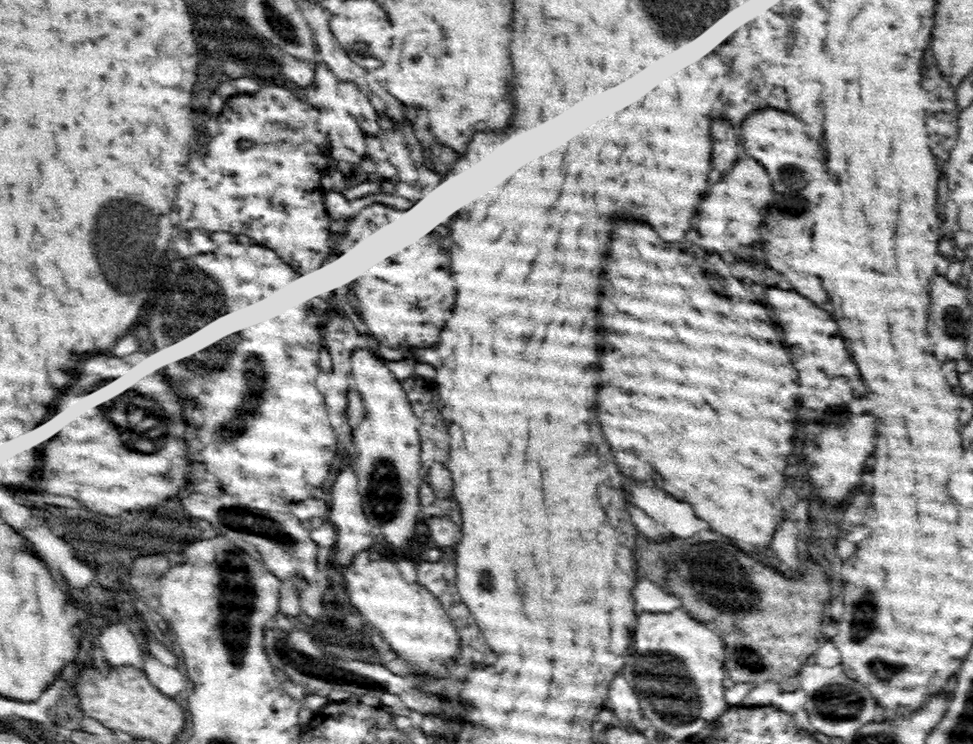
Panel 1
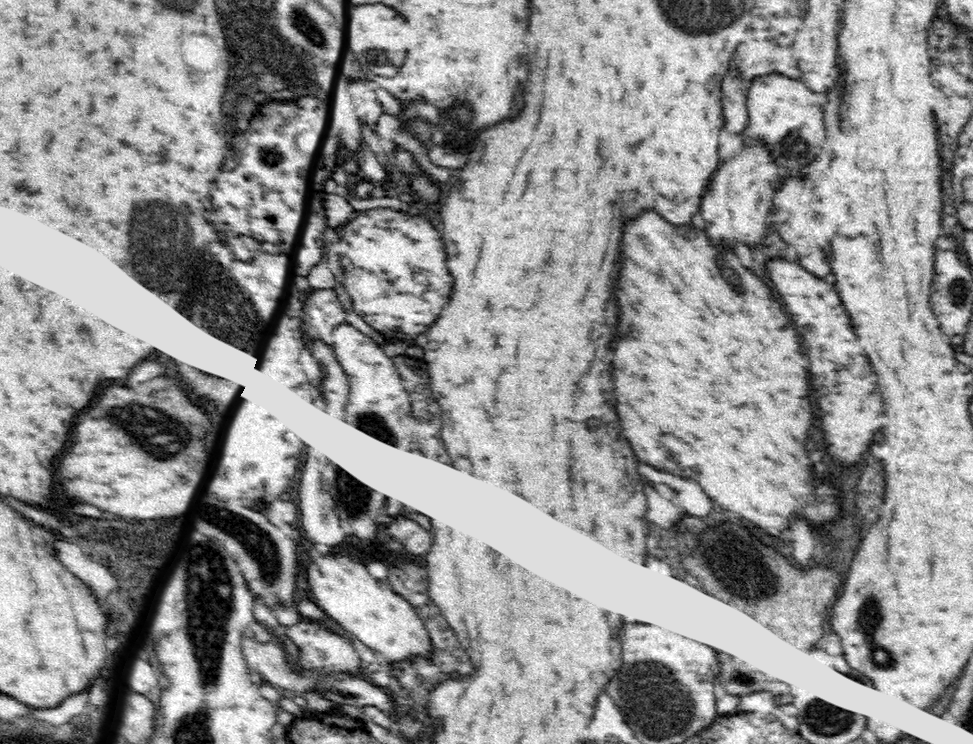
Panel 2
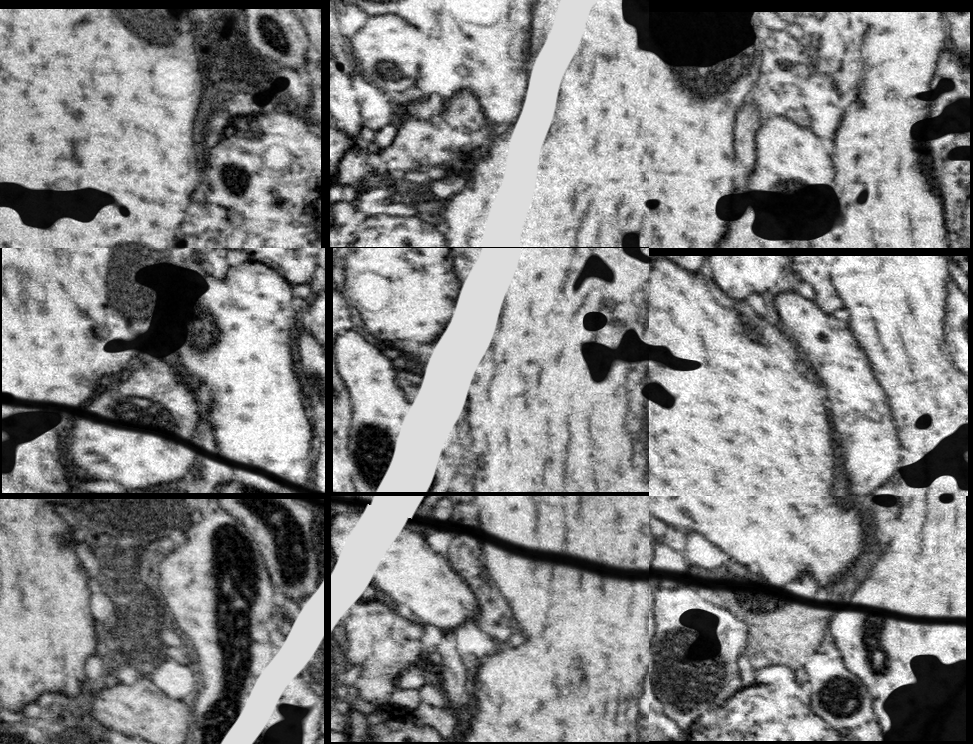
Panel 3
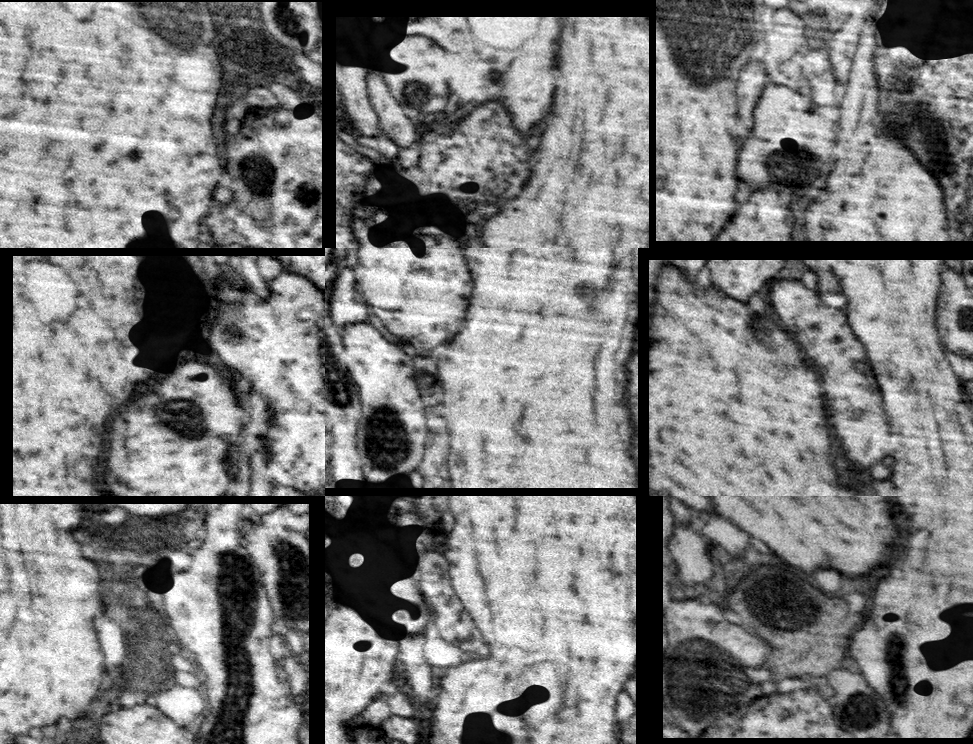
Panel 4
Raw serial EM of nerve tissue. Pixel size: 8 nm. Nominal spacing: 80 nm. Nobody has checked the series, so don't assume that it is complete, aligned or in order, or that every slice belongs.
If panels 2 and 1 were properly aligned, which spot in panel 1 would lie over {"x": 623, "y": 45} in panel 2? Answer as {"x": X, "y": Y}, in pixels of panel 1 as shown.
{"x": 614, "y": 61}

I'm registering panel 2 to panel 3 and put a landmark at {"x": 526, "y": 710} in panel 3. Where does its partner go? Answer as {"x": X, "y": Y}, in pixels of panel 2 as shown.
{"x": 481, "y": 739}

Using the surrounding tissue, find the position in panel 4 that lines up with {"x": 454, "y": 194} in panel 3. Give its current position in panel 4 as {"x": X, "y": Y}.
{"x": 478, "y": 214}

